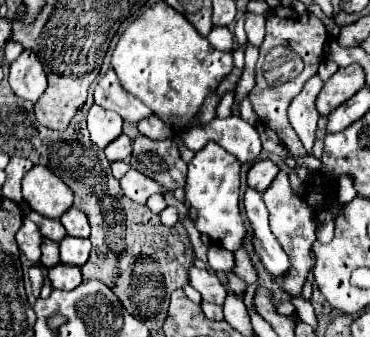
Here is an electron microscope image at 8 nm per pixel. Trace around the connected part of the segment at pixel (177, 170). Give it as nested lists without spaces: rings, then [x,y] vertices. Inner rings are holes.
[[[140,134],[134,140],[132,148],[134,150],[130,156],[130,164],[134,170],[150,176],[168,190],[184,188],[188,166],[186,162],[182,162],[172,138],[150,140]]]

